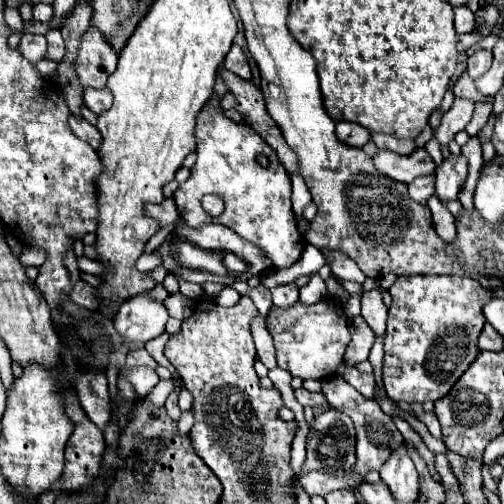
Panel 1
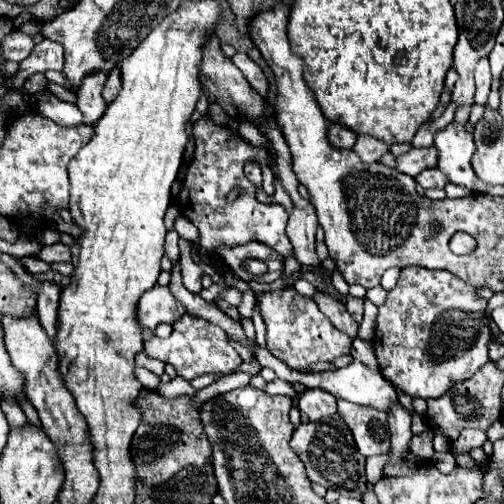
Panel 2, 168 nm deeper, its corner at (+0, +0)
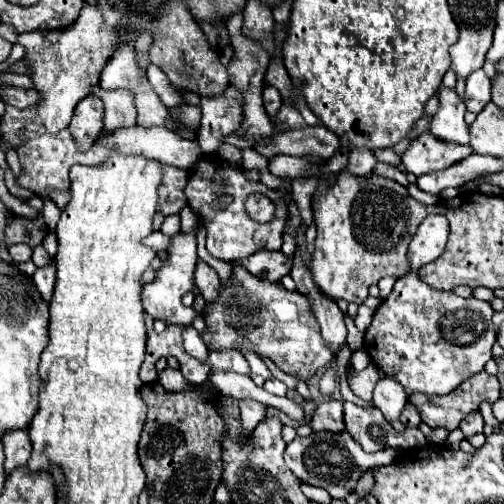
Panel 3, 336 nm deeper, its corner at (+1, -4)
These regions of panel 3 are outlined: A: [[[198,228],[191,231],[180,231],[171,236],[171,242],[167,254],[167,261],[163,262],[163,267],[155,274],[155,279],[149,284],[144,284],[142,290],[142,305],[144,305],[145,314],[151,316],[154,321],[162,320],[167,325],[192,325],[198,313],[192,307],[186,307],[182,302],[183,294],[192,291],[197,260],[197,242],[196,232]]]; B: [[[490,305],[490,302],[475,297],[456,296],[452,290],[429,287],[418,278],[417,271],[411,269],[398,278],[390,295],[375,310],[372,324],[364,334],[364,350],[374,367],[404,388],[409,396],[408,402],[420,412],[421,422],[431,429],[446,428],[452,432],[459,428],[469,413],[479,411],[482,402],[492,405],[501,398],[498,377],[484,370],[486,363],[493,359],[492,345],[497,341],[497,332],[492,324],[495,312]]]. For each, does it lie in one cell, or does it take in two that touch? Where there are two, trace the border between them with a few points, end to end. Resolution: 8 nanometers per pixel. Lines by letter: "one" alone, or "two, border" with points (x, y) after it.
A: one
B: two, border (483, 370), (477, 371), (447, 394), (428, 395), (414, 393), (409, 396)

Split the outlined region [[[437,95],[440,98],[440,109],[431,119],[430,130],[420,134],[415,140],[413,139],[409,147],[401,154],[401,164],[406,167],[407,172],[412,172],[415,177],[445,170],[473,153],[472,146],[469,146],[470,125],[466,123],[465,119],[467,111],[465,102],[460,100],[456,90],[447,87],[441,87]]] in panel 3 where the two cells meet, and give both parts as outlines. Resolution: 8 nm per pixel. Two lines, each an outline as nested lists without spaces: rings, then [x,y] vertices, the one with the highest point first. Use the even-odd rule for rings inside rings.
[[[441,87],[437,95],[440,98],[440,109],[431,119],[429,132],[446,143],[470,145],[470,125],[465,119],[465,102],[460,100],[456,90],[447,87]]]
[[[427,131],[412,140],[401,154],[401,164],[406,167],[407,172],[420,177],[430,172],[445,170],[472,153],[472,146],[446,143]]]

